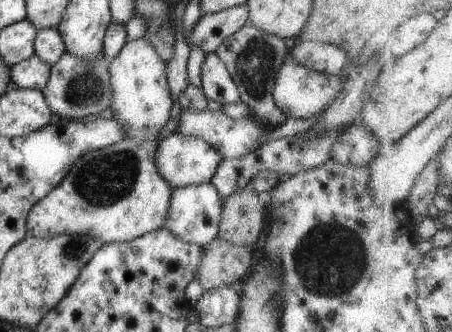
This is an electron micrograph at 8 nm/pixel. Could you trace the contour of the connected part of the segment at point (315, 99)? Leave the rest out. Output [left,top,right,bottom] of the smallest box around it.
[273,56,344,118]

